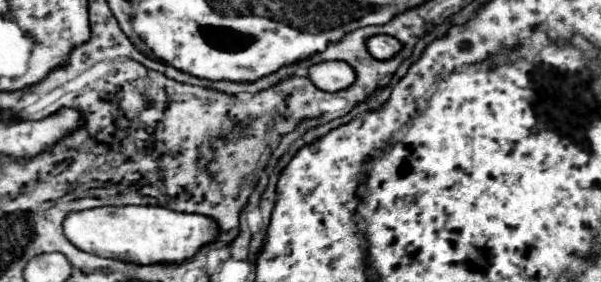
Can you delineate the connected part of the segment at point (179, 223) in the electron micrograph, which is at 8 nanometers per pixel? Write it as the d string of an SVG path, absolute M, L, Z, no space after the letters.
M104 206L70 214L64 220L64 234L84 252L150 266L182 264L194 258L200 248L216 242L220 230L214 218L206 218L202 214L184 214L164 206Z

